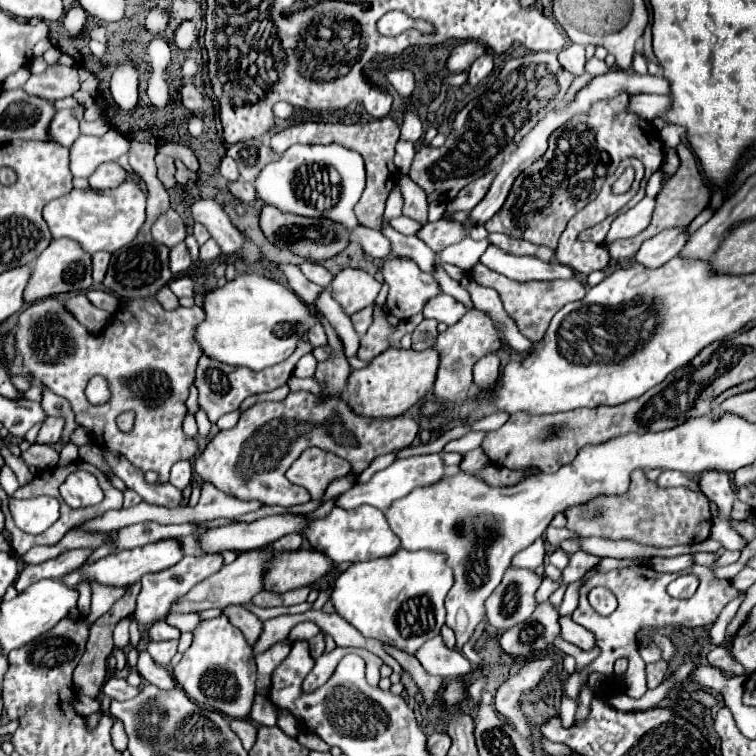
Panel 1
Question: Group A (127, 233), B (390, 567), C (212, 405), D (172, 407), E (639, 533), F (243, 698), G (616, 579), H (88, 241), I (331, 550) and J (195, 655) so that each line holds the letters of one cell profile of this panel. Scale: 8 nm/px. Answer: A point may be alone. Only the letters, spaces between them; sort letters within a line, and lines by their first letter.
A H
B
C
D
E
F J
G
I

